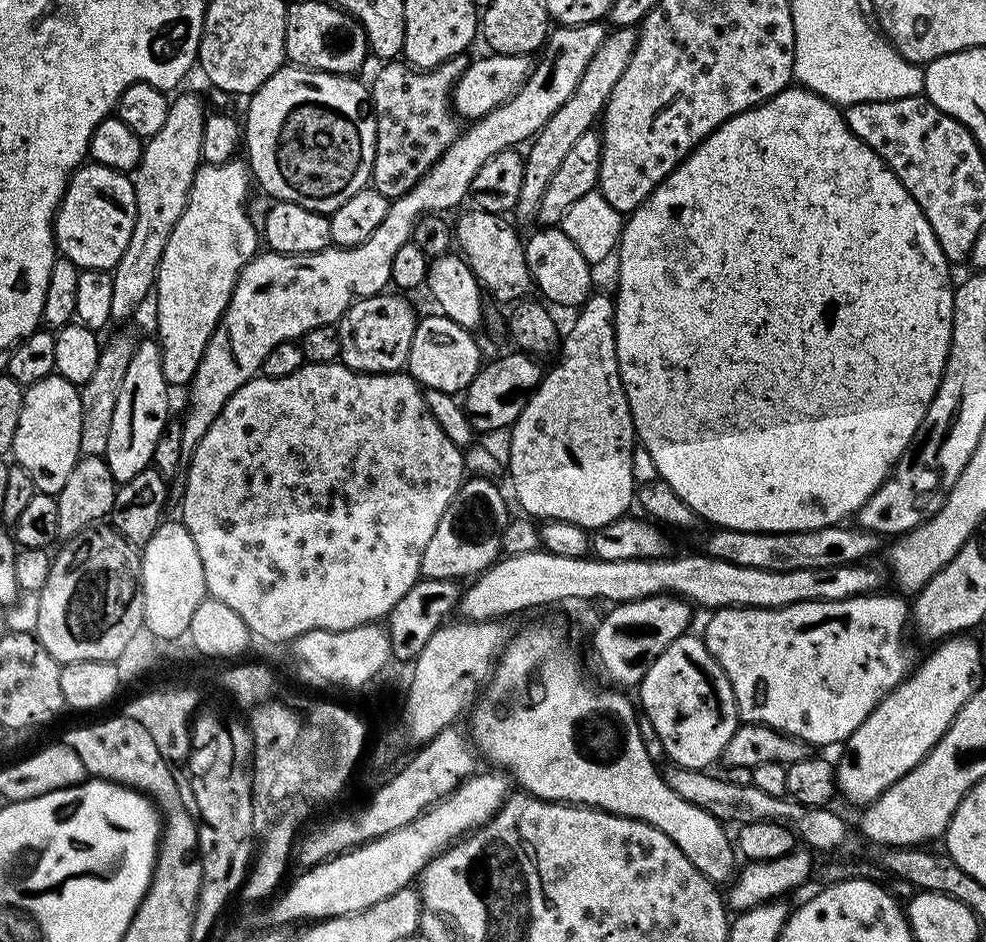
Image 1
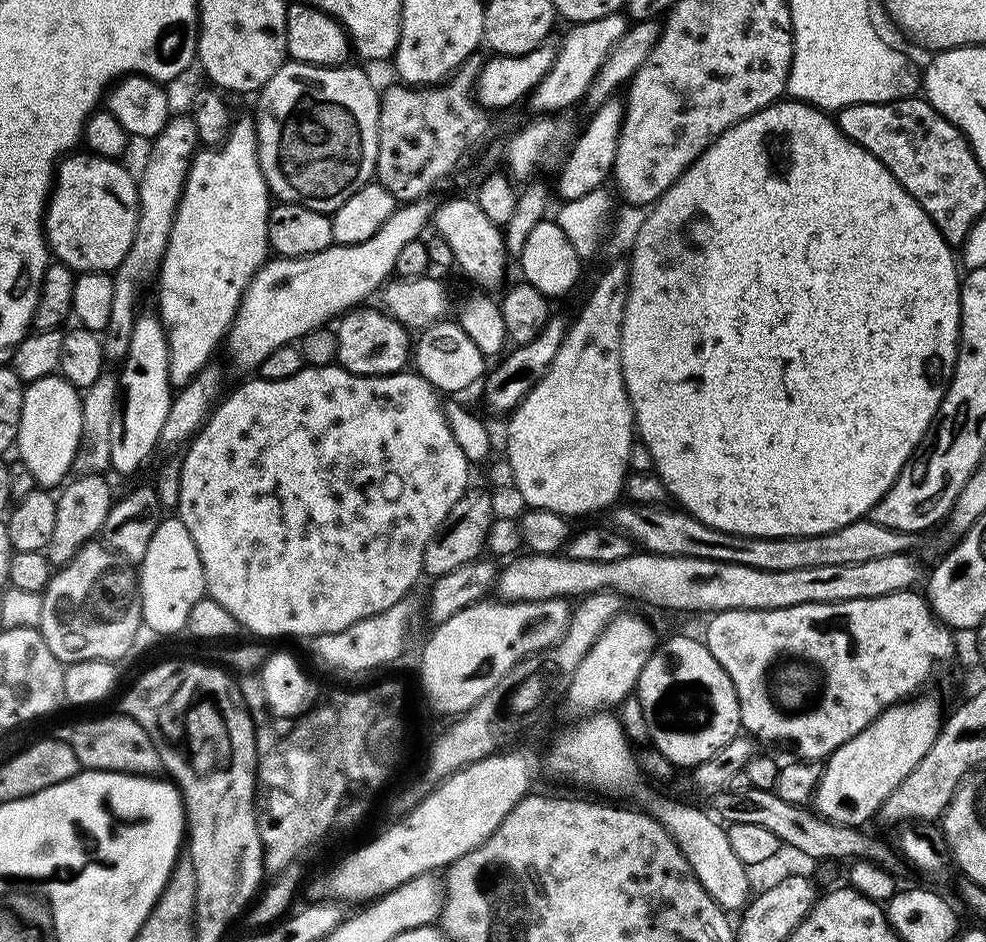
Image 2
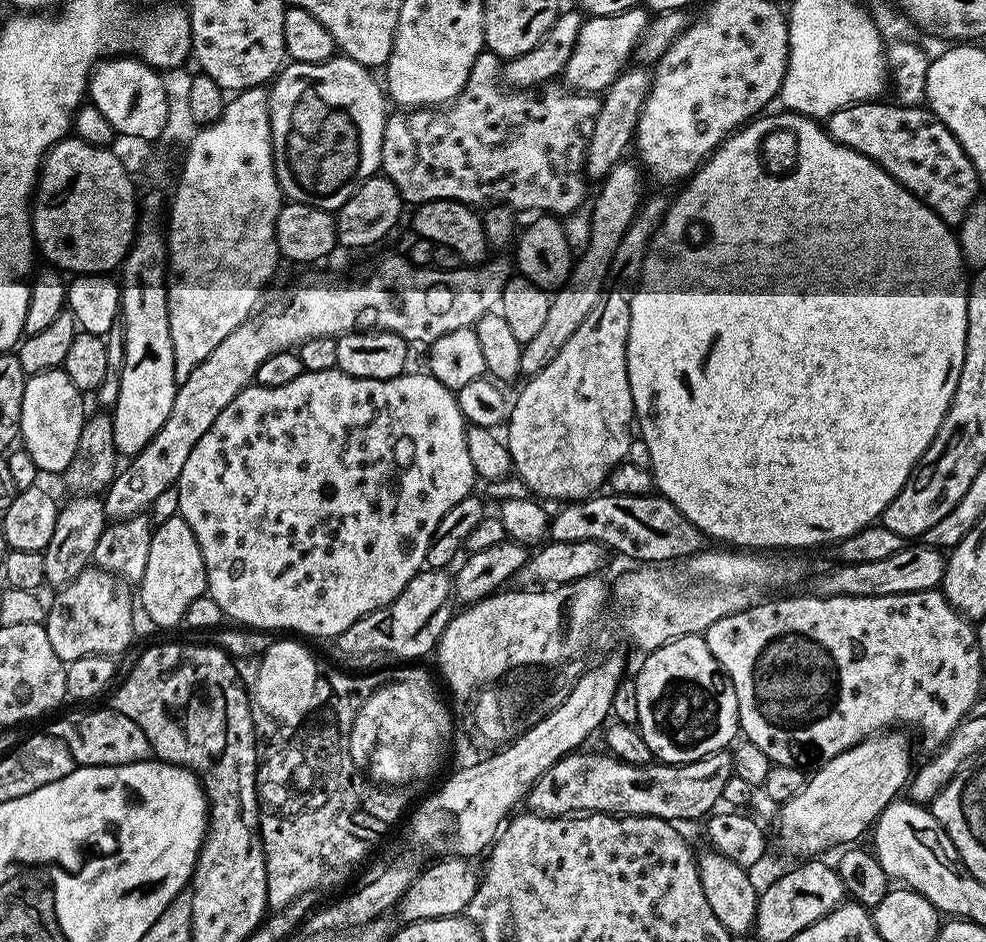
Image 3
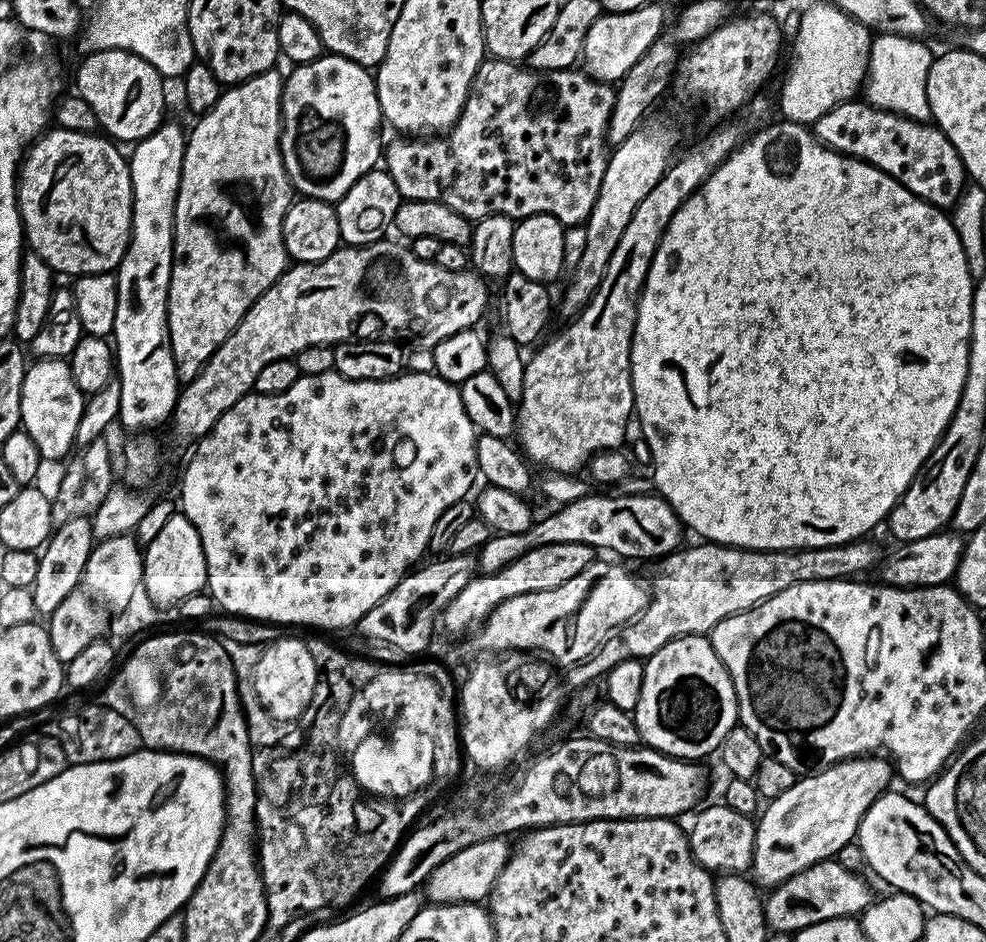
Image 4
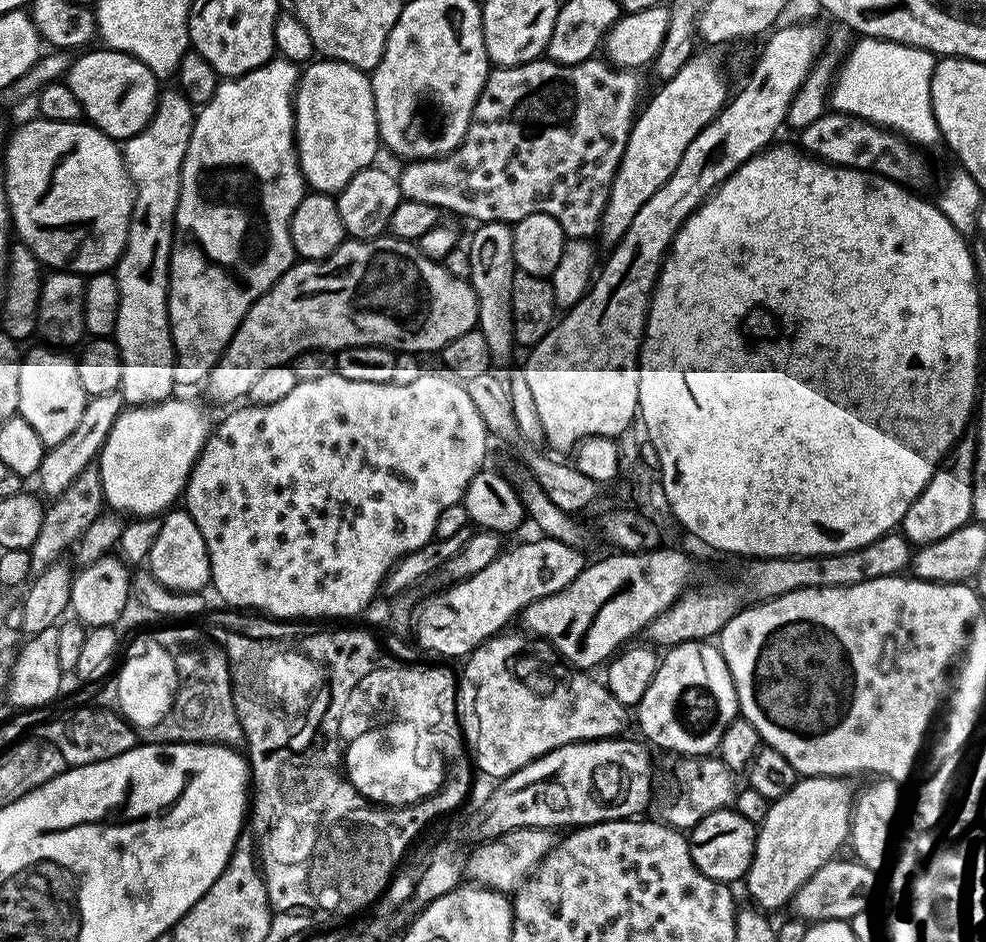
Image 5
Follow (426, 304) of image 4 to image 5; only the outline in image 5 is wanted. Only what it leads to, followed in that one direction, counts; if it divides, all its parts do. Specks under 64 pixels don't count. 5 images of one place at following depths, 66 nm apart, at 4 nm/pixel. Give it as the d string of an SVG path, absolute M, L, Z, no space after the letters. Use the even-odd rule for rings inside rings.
M393 236L377 237L374 240L348 238L338 246L338 250L334 250L334 254L330 254L325 260L300 260L293 263L288 272L282 274L282 278L278 278L278 282L270 291L263 292L254 301L246 314L246 318L230 338L226 350L220 355L220 361L210 370L206 381L209 396L207 399L209 401L217 400L220 404L229 403L228 405L233 402L243 401L248 395L251 384L257 380L258 374L262 374L262 370L270 370L270 366L289 363L299 352L305 352L311 348L339 350L350 346L383 346L401 353L403 353L402 351L430 352L432 350L438 352L448 345L450 341L453 341L454 338L458 338L458 335L473 331L477 327L477 314L477 296L473 292L471 283L463 277L450 274L439 261L431 260L428 256L422 254L420 248L413 241L399 240Z

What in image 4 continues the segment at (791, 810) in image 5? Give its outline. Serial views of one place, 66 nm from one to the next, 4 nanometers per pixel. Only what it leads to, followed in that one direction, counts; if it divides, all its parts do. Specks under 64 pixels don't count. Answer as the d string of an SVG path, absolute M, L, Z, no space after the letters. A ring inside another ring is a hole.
M883 755L855 756L819 772L801 775L786 794L767 801L755 821L756 845L751 867L756 872L755 883L782 884L794 878L794 874L840 854L836 852L857 839L860 819L877 798L889 791L892 776L894 780L893 765Z

